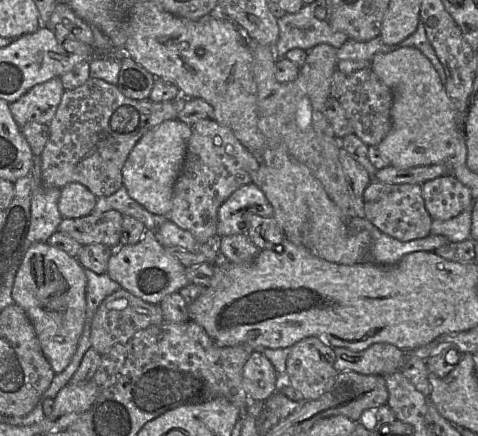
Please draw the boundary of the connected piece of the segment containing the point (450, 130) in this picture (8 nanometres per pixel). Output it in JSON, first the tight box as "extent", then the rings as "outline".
{"extent":[371,47,460,169],"outline":[[[402,47],[374,55],[371,69],[393,93],[391,130],[375,147],[382,158],[398,169],[449,163],[457,150],[460,116],[430,60],[417,48]]]}

